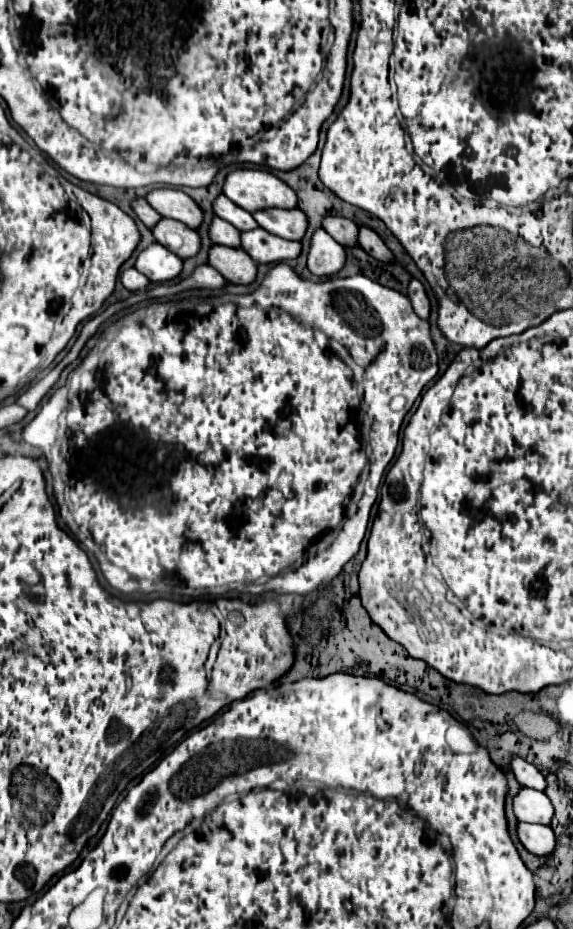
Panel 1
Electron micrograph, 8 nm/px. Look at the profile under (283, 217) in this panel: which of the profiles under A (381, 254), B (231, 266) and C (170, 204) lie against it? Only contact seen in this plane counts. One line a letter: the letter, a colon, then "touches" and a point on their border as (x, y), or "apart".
A: apart
B: apart
C: apart

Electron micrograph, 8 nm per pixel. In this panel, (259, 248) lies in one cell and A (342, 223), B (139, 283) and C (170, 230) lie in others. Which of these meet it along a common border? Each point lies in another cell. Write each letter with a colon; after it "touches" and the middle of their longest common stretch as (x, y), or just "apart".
A: apart
B: apart
C: apart

